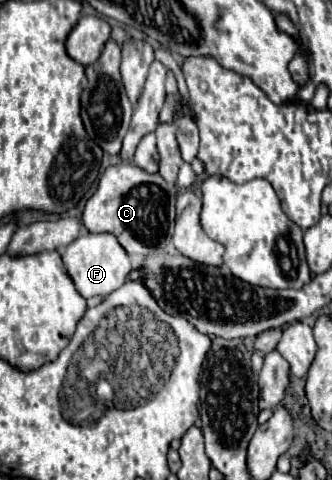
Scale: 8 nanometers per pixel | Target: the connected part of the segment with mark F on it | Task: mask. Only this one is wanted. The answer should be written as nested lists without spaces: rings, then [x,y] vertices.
[[[84,231],[70,247],[62,251],[62,261],[66,267],[66,273],[74,279],[74,285],[82,297],[94,297],[94,295],[110,295],[114,289],[122,287],[126,281],[132,263],[126,253],[126,249],[118,243],[118,239],[112,233],[90,233]]]

